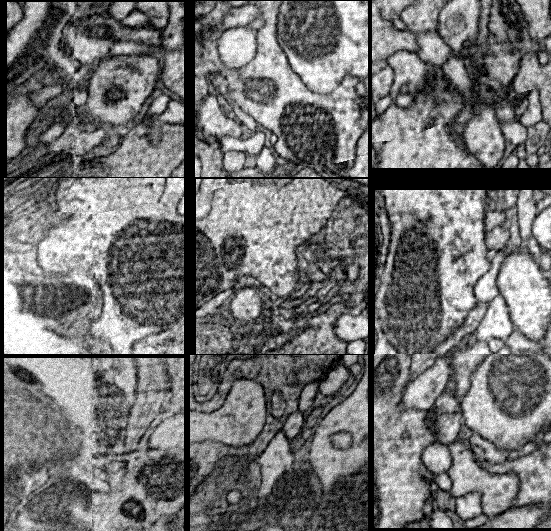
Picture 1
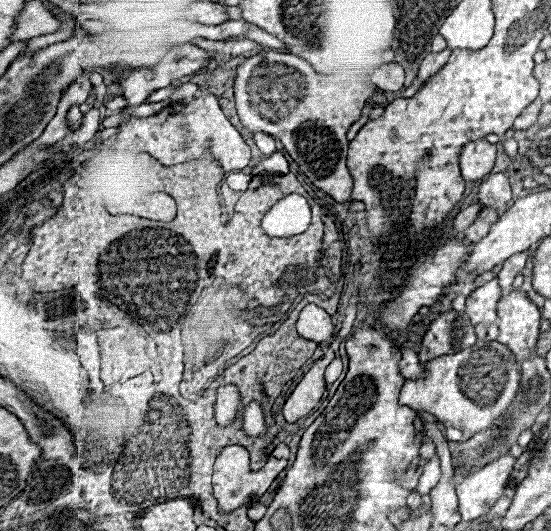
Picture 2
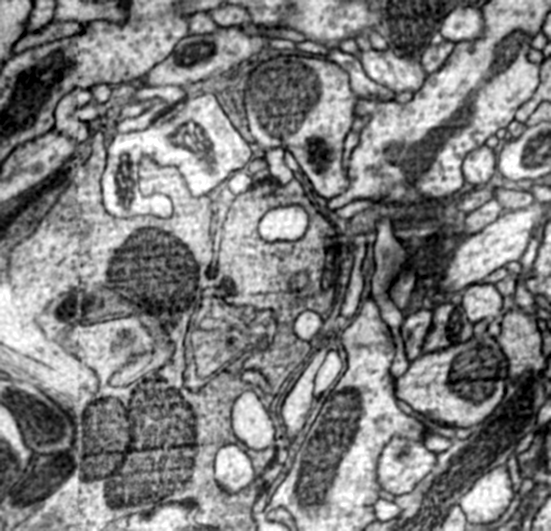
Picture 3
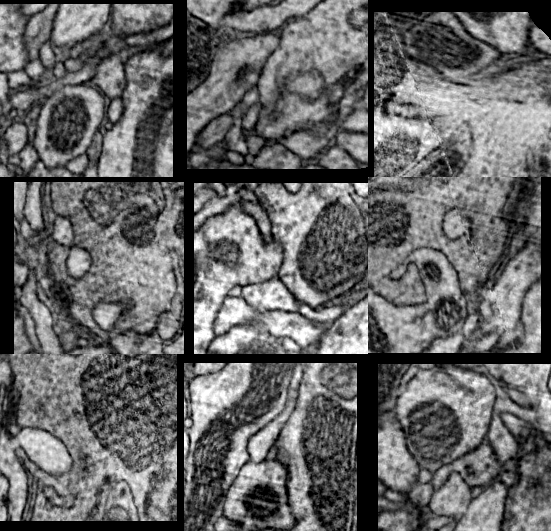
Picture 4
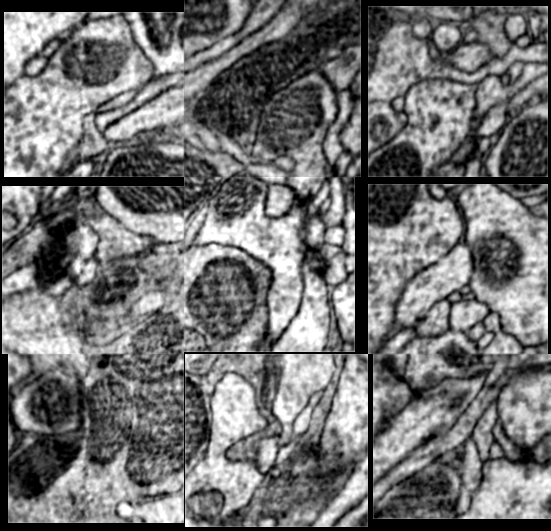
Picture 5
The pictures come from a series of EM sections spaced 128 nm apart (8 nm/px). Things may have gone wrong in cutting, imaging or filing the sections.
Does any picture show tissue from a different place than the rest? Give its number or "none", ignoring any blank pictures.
none

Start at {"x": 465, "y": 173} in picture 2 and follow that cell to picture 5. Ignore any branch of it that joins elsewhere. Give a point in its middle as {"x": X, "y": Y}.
{"x": 520, "y": 259}

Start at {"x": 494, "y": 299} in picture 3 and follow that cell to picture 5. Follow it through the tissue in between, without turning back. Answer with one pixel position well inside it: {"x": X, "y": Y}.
{"x": 463, "y": 314}

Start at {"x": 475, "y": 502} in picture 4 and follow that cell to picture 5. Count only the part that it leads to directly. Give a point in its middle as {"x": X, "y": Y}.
{"x": 436, "y": 283}

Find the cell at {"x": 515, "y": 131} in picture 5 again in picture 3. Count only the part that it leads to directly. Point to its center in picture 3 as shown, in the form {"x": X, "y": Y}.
{"x": 532, "y": 156}

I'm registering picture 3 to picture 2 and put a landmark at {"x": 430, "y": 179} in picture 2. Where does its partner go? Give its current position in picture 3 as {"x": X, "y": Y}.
{"x": 430, "y": 179}

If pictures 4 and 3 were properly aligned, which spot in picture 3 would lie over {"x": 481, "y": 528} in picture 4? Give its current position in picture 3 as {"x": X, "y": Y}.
{"x": 464, "y": 262}

